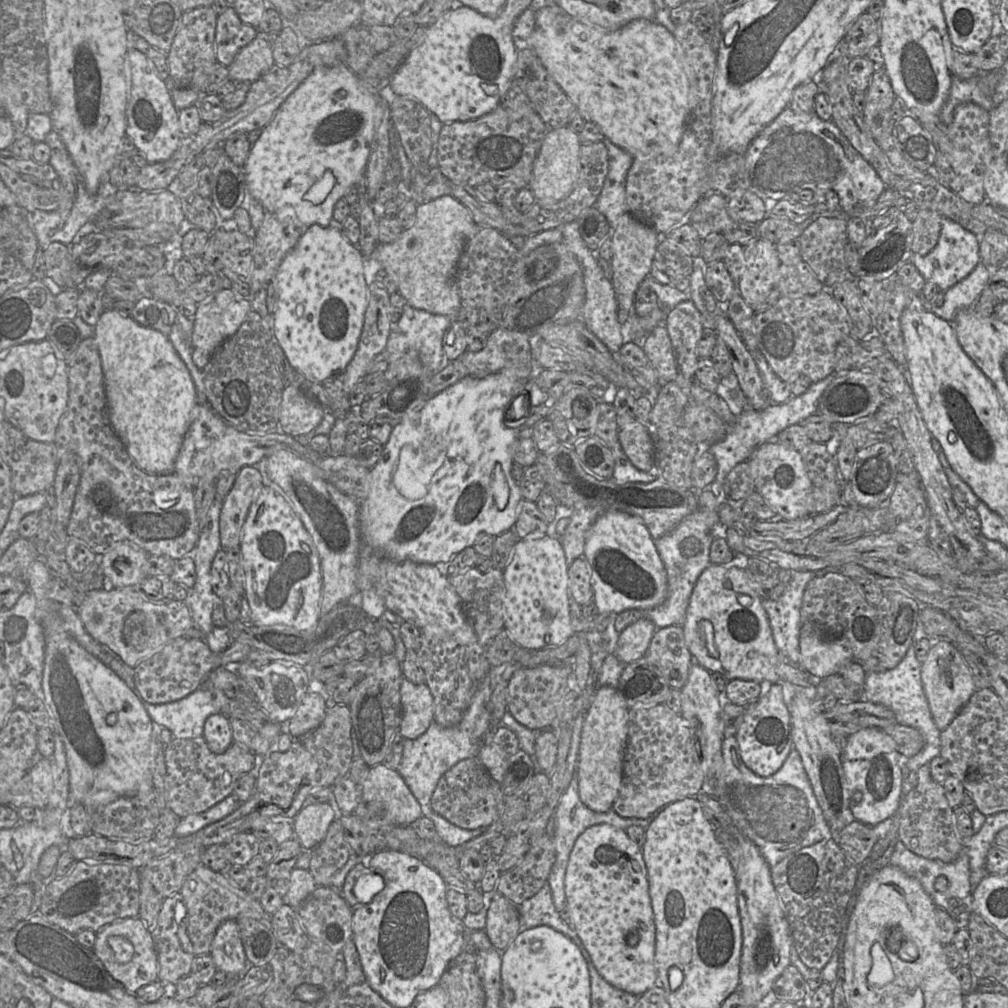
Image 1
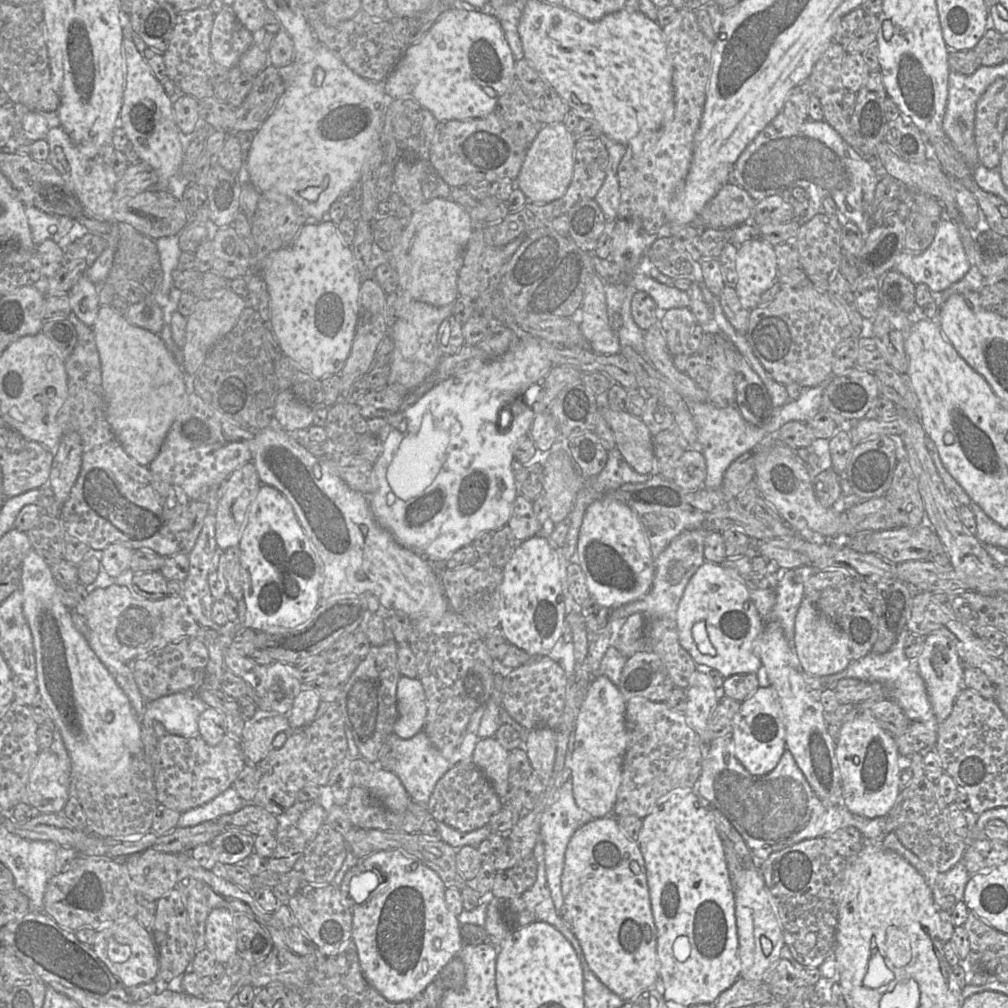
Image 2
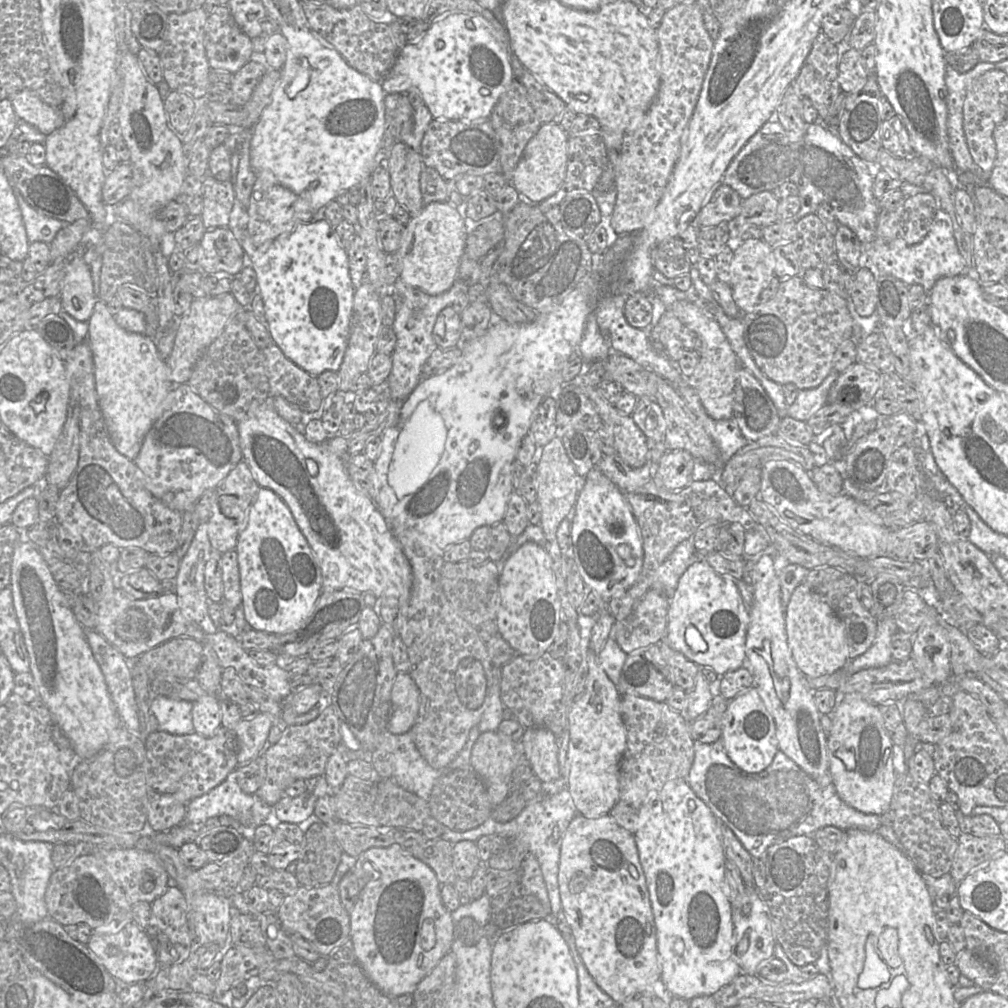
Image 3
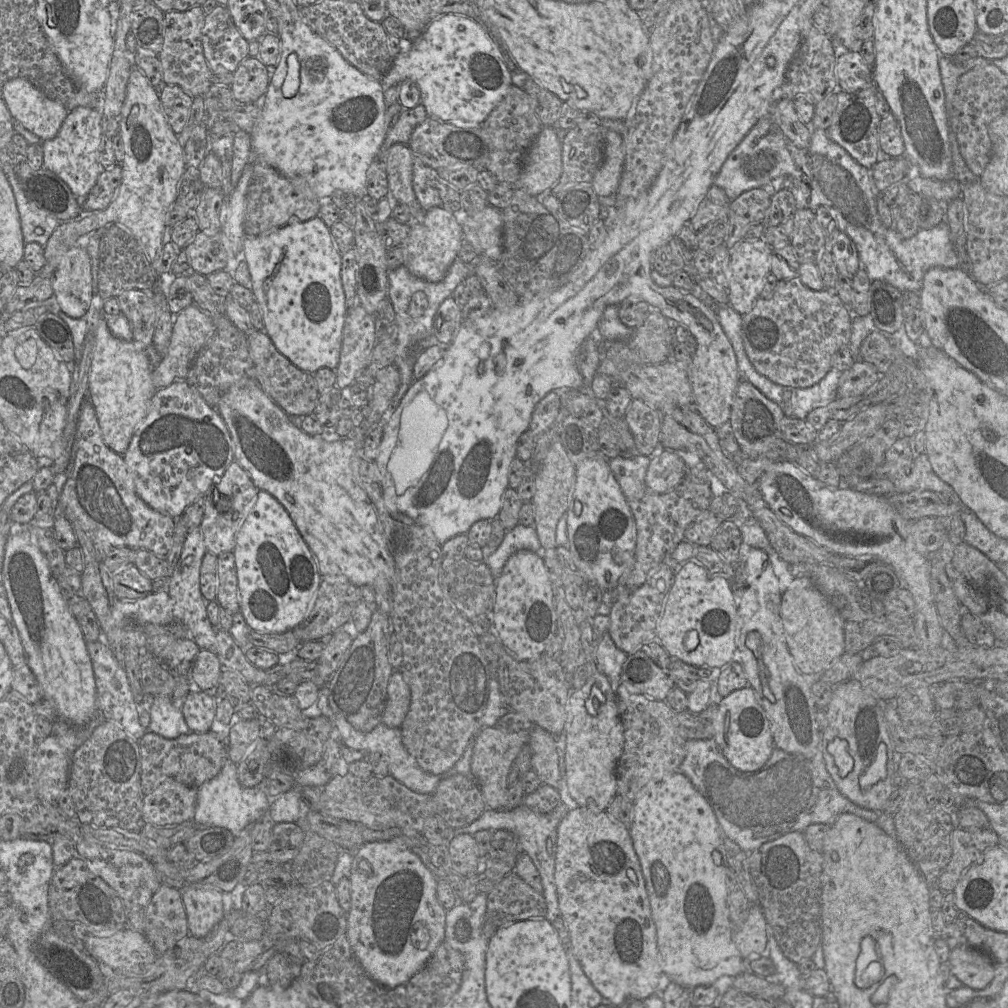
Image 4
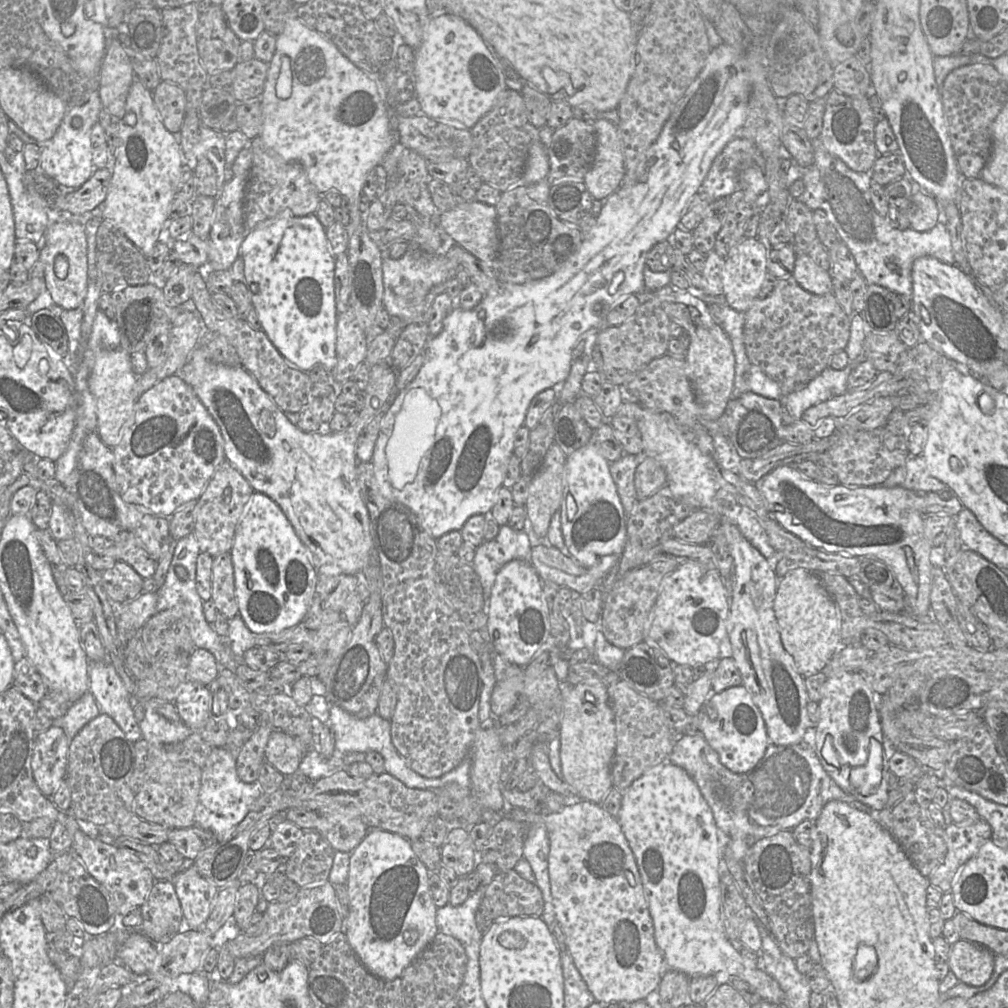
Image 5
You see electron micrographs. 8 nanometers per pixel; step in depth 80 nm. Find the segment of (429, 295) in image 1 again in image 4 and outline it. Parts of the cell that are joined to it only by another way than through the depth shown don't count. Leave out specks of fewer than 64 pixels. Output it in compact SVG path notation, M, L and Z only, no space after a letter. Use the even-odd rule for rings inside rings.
M442 206L425 211L422 223L409 224L409 234L402 244L405 249L407 269L415 276L428 282L441 281L457 258L463 242L463 231L454 214Z

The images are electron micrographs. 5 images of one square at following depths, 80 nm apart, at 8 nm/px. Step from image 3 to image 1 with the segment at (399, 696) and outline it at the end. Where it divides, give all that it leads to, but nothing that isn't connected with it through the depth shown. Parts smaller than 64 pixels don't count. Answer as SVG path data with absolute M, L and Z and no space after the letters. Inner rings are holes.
M405 677L400 687L403 718L399 733L404 739L420 737L434 721L434 699L426 684L414 684Z

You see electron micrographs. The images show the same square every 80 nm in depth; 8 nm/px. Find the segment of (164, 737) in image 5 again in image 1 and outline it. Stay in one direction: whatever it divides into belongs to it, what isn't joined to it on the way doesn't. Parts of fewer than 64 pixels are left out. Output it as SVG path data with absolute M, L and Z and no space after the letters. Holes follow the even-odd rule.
M200 686L180 700L144 705L154 724L166 727L175 738L190 739L203 737L206 719L220 713L229 700L218 688Z

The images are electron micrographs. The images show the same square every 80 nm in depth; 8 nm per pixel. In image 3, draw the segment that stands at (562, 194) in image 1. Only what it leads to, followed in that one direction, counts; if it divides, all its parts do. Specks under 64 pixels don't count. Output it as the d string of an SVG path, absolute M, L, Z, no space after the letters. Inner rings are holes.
M558 122L542 123L526 145L522 157L511 175L511 183L521 199L531 204L543 202L554 195L563 184L567 170L569 134Z

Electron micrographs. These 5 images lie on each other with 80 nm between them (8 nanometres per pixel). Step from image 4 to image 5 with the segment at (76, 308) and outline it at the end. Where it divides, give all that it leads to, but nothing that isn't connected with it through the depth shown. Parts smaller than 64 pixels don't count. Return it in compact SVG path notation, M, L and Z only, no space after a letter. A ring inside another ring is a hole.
M58 219L50 223L40 245L39 260L44 264L45 286L52 301L66 310L82 306L89 283L84 225L71 219Z

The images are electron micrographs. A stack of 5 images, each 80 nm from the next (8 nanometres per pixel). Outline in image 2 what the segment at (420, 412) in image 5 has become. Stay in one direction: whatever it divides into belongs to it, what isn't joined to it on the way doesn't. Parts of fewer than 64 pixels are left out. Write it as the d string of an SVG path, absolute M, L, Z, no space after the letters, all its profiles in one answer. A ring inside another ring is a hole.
M427 412L422 419L421 427L416 434L407 434L388 468L387 480L393 493L402 500L409 500L422 493L435 479L441 469L446 443L435 435L433 412Z

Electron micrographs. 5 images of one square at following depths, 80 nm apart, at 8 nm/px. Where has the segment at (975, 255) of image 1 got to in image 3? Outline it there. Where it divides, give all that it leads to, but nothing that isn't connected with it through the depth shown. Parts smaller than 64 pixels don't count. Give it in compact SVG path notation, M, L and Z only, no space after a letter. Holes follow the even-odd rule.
M940 209L935 215L935 220L925 238L913 245L908 245L900 236L887 244L887 250L879 256L876 263L876 275L891 275L911 286L919 284L929 292L935 282L942 277L952 277L966 272L966 265L959 252L956 239L954 237L953 225L950 216Z

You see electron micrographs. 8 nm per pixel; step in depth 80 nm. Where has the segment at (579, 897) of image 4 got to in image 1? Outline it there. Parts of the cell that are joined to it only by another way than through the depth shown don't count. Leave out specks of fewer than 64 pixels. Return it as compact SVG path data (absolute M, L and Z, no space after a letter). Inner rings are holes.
M610 824L586 829L576 840L566 875L565 894L573 929L598 973L612 986L640 996L654 987L655 922L642 849L625 830Z

